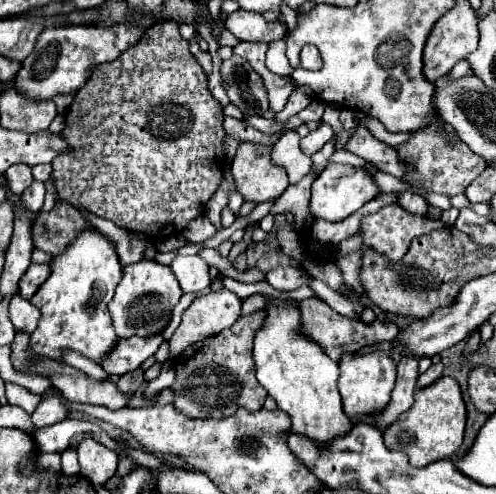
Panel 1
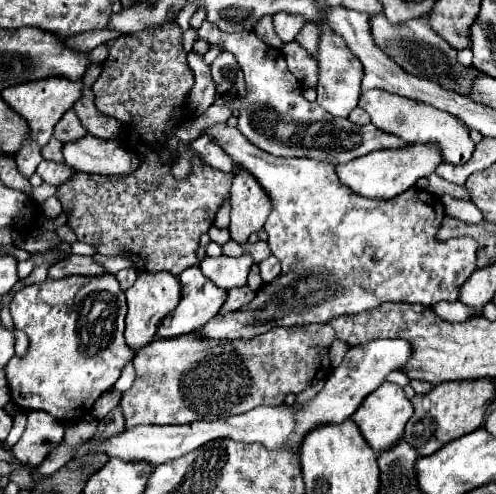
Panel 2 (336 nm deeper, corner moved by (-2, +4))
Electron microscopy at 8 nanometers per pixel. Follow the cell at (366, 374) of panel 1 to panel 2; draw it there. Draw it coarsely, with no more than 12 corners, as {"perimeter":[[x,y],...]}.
{"perimeter":[[387,381],[351,419],[379,451],[403,437],[413,405]]}

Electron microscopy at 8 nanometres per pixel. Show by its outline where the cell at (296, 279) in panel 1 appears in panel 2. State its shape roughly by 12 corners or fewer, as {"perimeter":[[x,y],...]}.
{"perimeter":[[277,257],[259,263],[263,281],[269,283],[281,273]]}

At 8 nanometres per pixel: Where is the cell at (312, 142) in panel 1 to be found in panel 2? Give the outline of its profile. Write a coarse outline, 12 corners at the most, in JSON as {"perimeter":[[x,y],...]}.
{"perimeter":[[205,131],[271,197],[281,275],[199,337],[385,301],[459,301],[471,237],[439,197],[355,195],[331,163]]}

